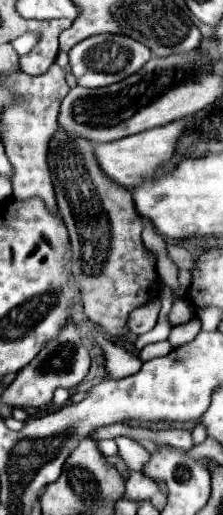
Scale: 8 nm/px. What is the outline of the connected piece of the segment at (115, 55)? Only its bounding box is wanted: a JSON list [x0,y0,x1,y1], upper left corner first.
[68,33,152,87]

